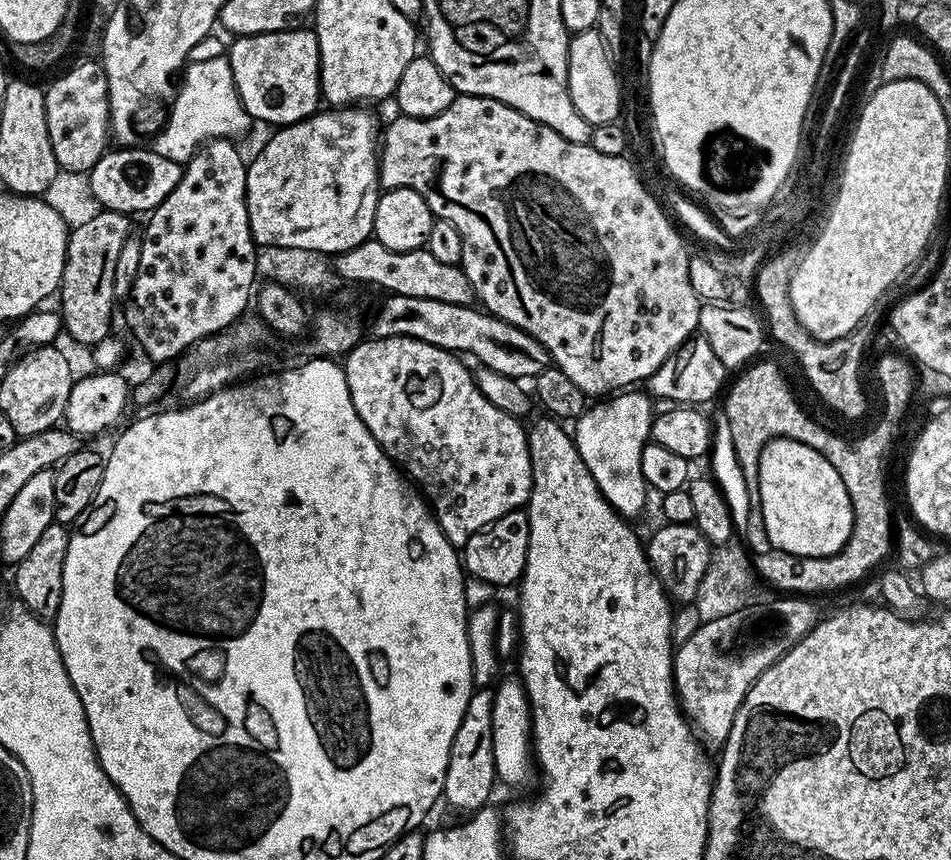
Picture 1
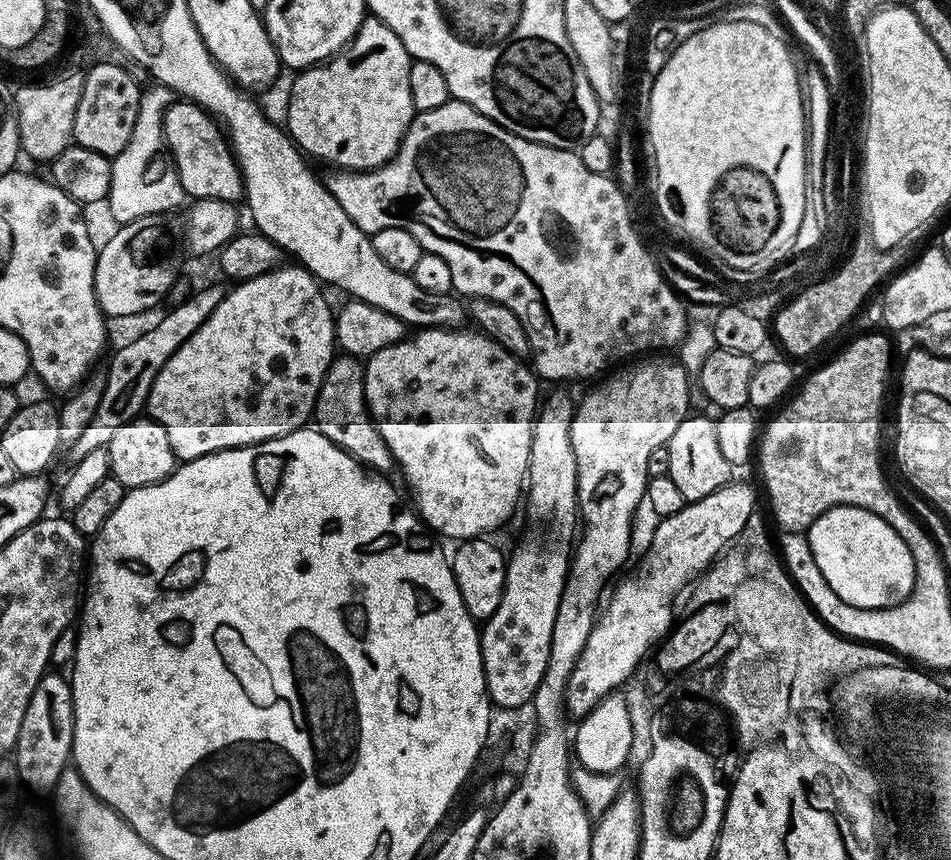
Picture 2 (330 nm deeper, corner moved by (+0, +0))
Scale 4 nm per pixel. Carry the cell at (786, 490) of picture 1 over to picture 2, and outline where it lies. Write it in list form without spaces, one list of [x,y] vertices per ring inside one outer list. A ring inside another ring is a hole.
[[[854,506],[826,508],[808,528],[806,535],[810,550],[814,554],[814,562],[818,562],[818,570],[822,570],[822,578],[830,582],[833,594],[850,606],[893,608],[911,594],[916,577],[912,552],[906,546],[906,542],[902,542],[900,535],[882,518],[878,518],[878,514]]]

